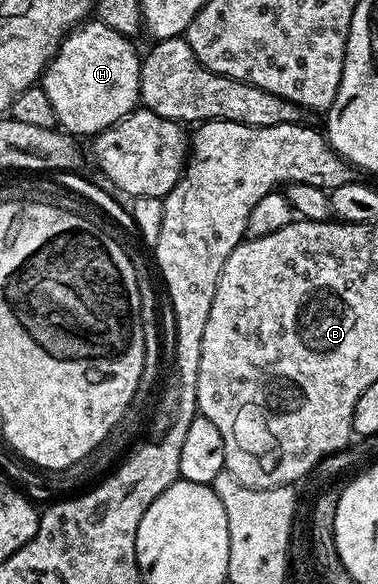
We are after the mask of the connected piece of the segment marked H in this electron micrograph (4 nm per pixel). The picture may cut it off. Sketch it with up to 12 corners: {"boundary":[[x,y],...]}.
{"boundary":[[86,19],[39,86],[74,137],[118,124],[141,99],[130,37]]}

